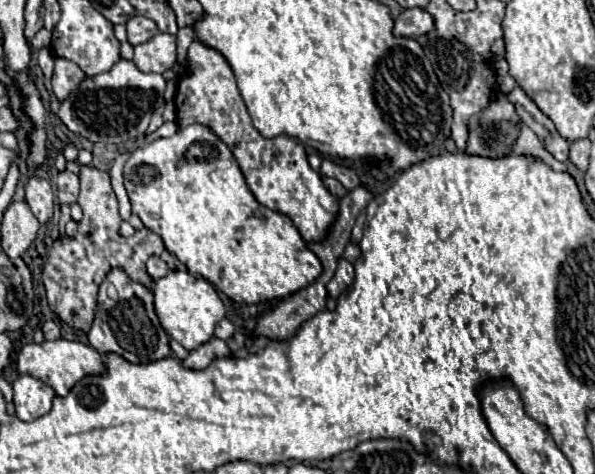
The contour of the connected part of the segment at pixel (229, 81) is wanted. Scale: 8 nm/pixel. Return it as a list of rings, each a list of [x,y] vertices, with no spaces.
[[[195,40],[189,46],[187,58],[191,62],[191,70],[179,80],[175,94],[179,126],[189,126],[195,122],[209,126],[235,154],[255,198],[263,206],[287,214],[305,242],[323,242],[339,214],[339,200],[323,186],[319,174],[309,166],[303,142],[287,134],[263,138],[259,130],[255,130],[237,90],[233,70],[217,50]]]

